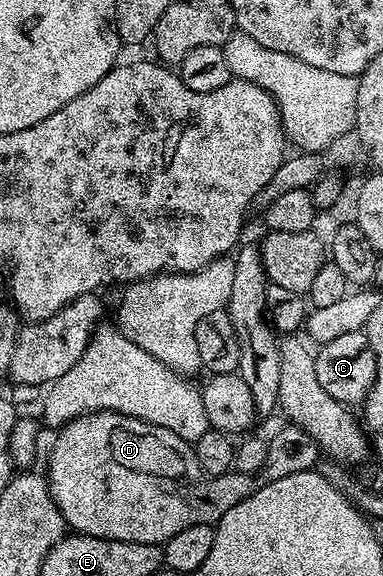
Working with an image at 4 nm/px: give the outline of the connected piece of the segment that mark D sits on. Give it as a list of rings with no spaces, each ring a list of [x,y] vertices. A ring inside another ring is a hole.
[[[100,411],[85,413],[57,430],[58,438],[50,449],[50,470],[44,476],[50,485],[50,494],[60,509],[60,515],[75,534],[99,537],[109,541],[123,541],[133,545],[163,546],[172,535],[180,535],[184,527],[218,524],[218,520],[236,503],[244,503],[248,495],[256,495],[260,487],[276,483],[289,475],[311,472],[317,465],[320,450],[307,432],[295,425],[284,425],[274,437],[267,440],[267,458],[264,467],[255,473],[231,471],[211,477],[202,470],[191,442],[180,439],[168,427],[156,427],[147,421],[123,413]]]

